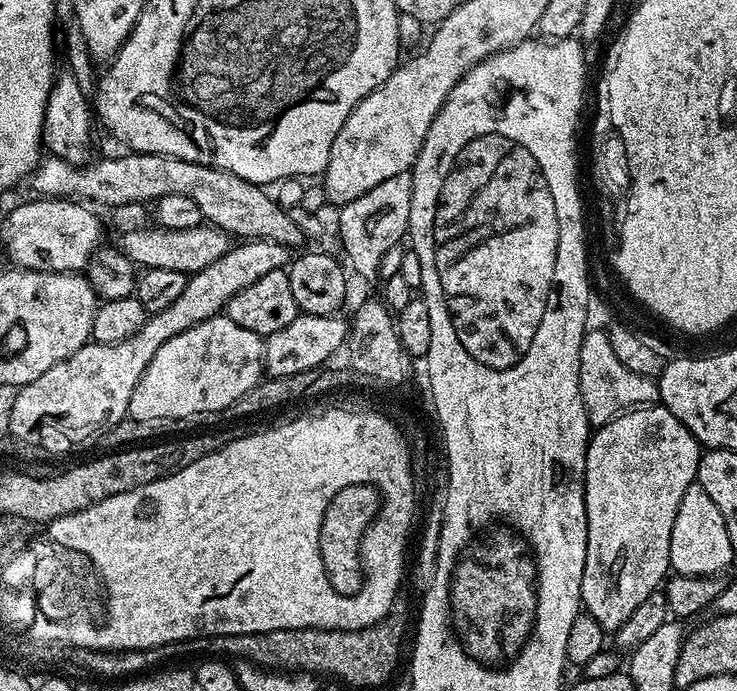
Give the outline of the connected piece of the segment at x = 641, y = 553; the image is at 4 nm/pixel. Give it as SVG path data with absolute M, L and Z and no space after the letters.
M661 404L643 405L639 408L628 409L620 413L611 422L599 425L589 437L586 454L586 478L584 479L584 501L586 502L587 514L587 548L586 564L582 574L581 605L587 615L595 618L606 632L615 632L622 624L629 620L634 610L638 608L650 596L657 591L665 581L671 564L669 562L670 533L673 530L674 518L677 517L678 506L681 505L682 495L692 483L695 483L698 462L702 455L702 446L694 438L692 432L675 418L670 410Z

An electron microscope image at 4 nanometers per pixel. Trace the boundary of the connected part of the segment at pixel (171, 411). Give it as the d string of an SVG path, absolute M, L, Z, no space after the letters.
M227 314L212 316L158 346L158 354L150 358L150 366L130 394L128 416L142 422L154 418L192 420L203 412L225 411L260 383L263 372L264 337L238 326Z

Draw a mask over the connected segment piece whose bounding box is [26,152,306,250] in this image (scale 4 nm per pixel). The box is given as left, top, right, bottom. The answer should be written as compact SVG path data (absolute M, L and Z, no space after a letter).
M132 152L127 155L116 156L113 160L96 160L82 166L71 165L49 155L36 165L26 184L40 198L67 198L77 202L91 202L93 205L105 204L108 208L120 208L123 204L144 204L147 200L148 203L155 202L166 194L182 194L196 203L207 223L221 228L231 237L243 238L245 241L269 240L293 250L299 249L300 243L305 243L302 230L290 220L288 211L283 207L280 209L259 184L238 178L232 172L191 164L173 156L153 152Z

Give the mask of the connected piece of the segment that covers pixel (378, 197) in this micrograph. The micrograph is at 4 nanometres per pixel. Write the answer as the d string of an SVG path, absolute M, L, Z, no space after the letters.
M403 172L394 174L394 178L386 178L386 182L374 186L374 190L366 190L362 198L354 198L354 202L339 209L340 247L343 255L348 255L347 267L351 271L353 268L362 279L375 281L380 274L382 258L386 258L390 246L401 243L407 237L411 197L412 174Z

